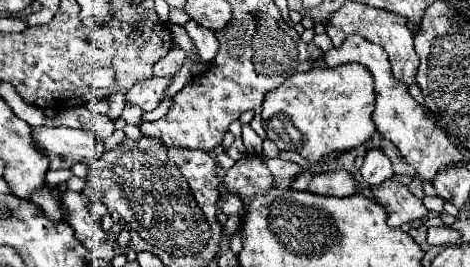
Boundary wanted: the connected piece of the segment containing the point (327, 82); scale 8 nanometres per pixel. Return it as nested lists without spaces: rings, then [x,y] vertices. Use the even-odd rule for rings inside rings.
[[[343,64],[335,68],[313,68],[293,74],[279,88],[271,90],[263,100],[261,122],[281,150],[291,150],[317,162],[333,152],[347,152],[375,134],[371,112],[375,106],[373,78],[361,64]]]

